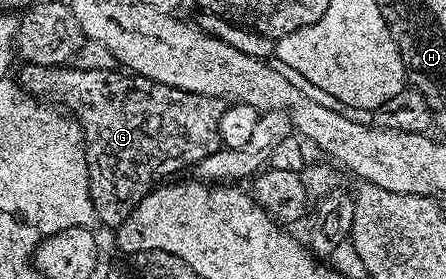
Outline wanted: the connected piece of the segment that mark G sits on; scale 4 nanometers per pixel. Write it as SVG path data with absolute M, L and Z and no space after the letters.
M29 63L21 67L23 69L16 74L16 80L27 93L47 103L57 103L65 107L83 125L90 194L101 224L111 227L122 225L124 219L132 215L140 199L144 199L159 183L165 182L169 173L178 173L185 165L197 166L201 158L223 148L218 130L224 110L223 98L196 95L192 91L168 87L164 83L156 83L129 71L113 73L110 69L70 69L74 67Z

